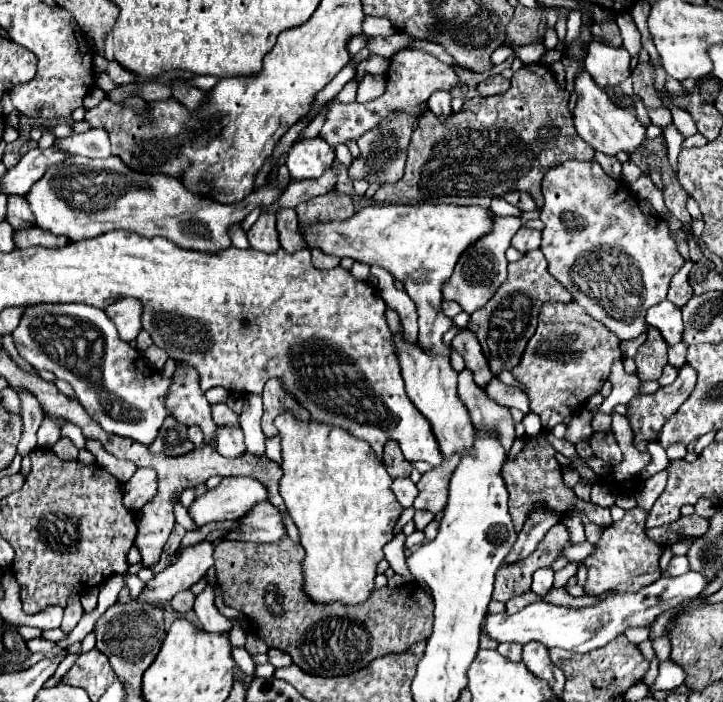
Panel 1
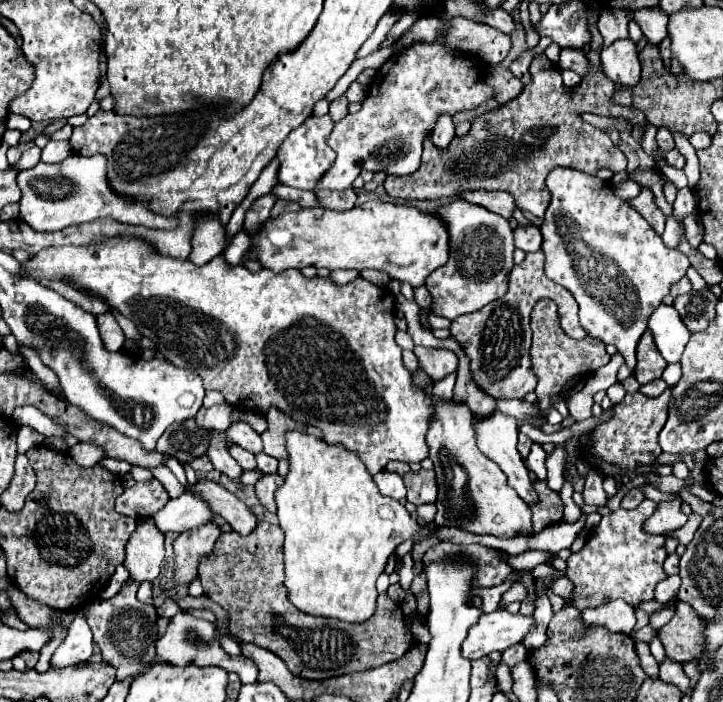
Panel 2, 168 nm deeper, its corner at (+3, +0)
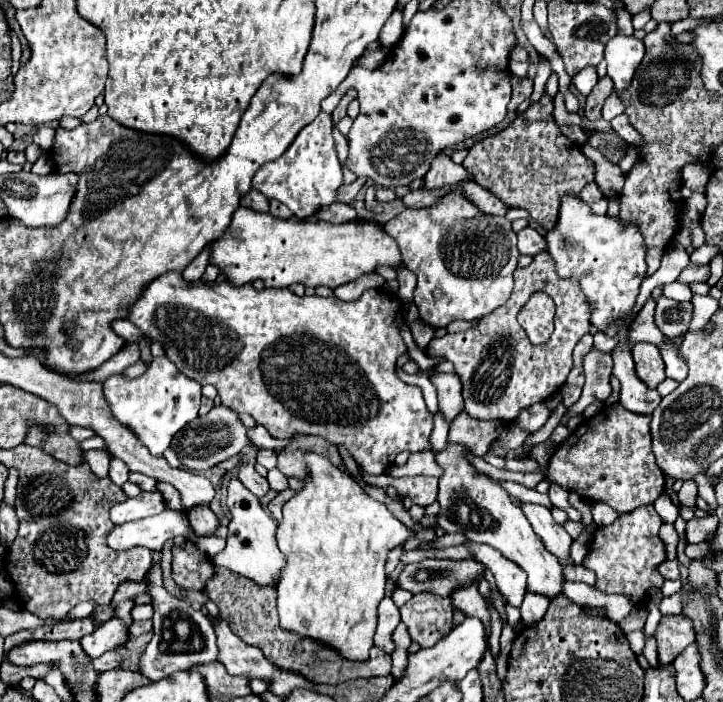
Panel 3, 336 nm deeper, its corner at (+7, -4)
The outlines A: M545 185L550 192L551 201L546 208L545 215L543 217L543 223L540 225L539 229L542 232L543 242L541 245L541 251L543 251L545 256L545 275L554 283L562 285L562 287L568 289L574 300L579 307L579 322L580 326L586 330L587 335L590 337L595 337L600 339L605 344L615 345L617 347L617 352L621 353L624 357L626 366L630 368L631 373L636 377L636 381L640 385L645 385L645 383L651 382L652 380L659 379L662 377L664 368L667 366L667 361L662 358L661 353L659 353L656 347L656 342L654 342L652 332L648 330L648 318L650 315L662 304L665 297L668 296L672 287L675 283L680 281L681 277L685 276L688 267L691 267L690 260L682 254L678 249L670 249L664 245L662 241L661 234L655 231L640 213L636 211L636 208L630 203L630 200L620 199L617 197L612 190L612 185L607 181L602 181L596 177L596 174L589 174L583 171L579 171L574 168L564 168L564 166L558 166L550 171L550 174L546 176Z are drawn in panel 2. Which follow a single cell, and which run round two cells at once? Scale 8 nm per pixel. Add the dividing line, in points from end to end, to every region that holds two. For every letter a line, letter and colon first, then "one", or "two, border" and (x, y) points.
A: two, border (647, 330), (639, 337), (636, 344), (633, 374)

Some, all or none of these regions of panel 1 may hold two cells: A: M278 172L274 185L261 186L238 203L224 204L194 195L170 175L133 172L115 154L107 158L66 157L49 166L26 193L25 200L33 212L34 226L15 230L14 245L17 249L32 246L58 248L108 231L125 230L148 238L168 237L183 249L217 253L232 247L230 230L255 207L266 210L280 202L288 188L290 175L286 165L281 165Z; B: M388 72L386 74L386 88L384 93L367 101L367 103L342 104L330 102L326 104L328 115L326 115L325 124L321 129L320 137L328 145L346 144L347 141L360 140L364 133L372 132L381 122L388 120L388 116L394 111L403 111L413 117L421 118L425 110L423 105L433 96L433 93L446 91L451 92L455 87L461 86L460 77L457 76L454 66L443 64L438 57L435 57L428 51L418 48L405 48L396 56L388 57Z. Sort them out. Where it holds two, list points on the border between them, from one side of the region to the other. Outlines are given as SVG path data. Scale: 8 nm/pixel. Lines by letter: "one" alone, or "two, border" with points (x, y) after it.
A: two, border (34, 226), (37, 225), (55, 235), (66, 236), (70, 241)
B: one

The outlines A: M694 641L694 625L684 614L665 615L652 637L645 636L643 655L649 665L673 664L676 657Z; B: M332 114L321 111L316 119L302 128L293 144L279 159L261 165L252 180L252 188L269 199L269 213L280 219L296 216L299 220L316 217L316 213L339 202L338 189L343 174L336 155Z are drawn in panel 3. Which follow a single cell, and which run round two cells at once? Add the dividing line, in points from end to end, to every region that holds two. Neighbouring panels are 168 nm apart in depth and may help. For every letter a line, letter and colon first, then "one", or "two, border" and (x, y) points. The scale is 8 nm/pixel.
A: two, border (653, 636), (656, 641), (656, 655), (659, 663)
B: two, border (269, 200), (279, 200), (293, 215)

